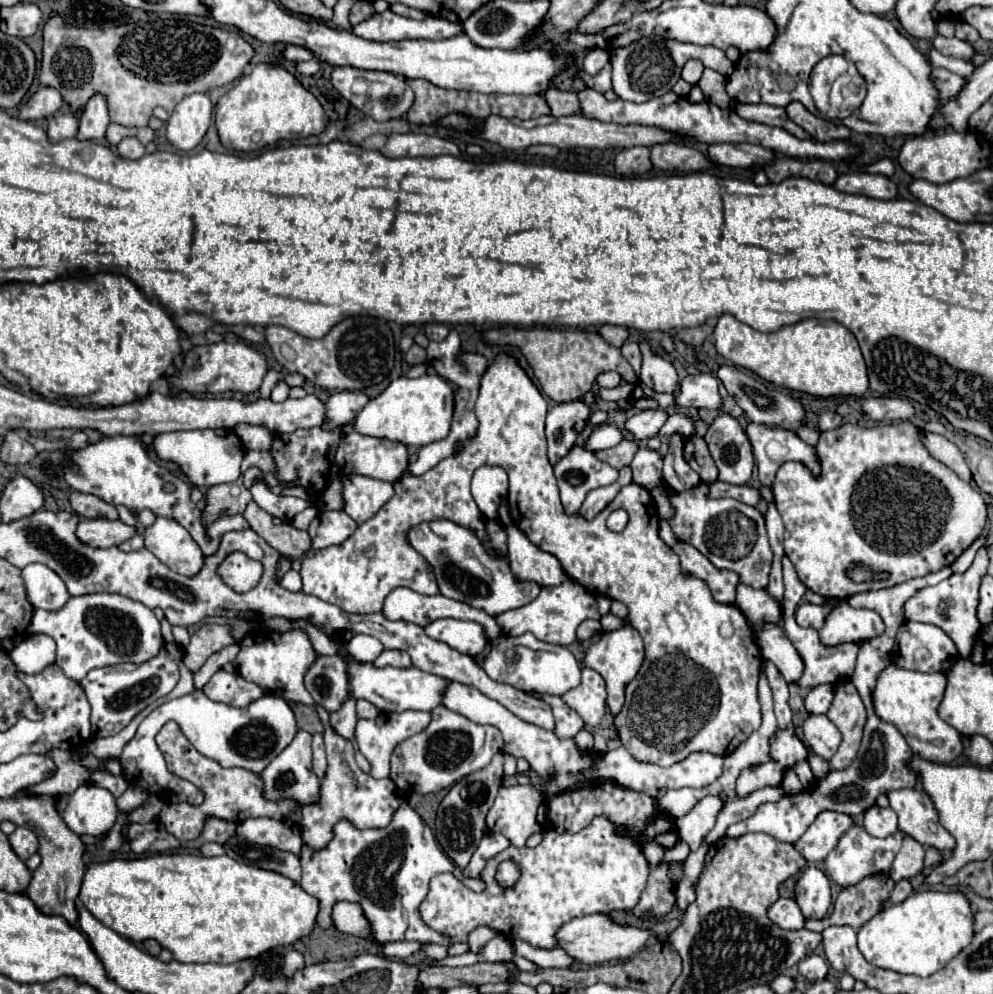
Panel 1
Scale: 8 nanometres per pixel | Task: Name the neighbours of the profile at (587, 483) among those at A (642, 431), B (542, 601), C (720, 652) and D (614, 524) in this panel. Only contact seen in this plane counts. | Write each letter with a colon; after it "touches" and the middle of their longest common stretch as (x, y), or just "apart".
A: apart
B: apart
C: touches (559, 494)
D: apart

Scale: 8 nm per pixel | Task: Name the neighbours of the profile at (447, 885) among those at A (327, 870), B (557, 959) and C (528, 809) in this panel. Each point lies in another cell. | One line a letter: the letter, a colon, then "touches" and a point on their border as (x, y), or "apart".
A: touches (427, 894)
B: touches (534, 945)
C: touches (517, 846)

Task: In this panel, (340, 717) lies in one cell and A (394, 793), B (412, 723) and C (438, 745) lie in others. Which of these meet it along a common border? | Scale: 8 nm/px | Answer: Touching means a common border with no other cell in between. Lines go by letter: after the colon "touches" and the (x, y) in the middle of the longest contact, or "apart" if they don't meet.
A: touches (335, 730)
B: touches (355, 730)
C: apart

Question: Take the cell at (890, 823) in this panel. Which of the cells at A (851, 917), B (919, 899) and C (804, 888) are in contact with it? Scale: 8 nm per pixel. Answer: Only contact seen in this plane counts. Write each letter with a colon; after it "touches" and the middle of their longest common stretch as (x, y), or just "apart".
A: apart
B: apart
C: apart

